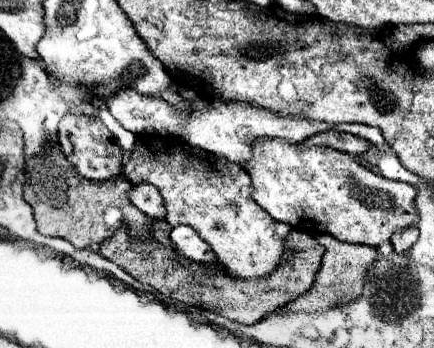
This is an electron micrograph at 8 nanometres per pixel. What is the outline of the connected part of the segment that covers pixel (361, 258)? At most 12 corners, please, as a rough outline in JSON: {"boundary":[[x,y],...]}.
{"boundary":[[317,234],[325,246],[309,292],[289,312],[317,312],[355,300],[371,246]]}

